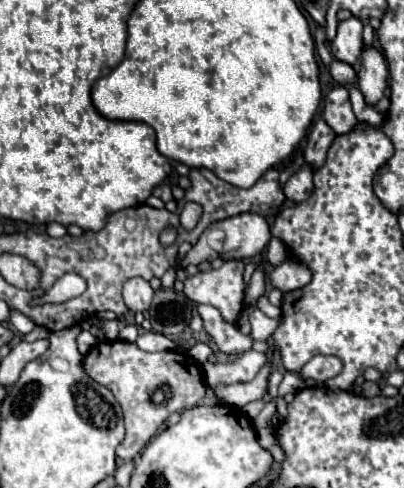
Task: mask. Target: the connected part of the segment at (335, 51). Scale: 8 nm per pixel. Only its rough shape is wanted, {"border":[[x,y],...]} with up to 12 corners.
{"border":[[340,21],[330,43],[336,61],[356,65],[362,53],[362,23]]}

